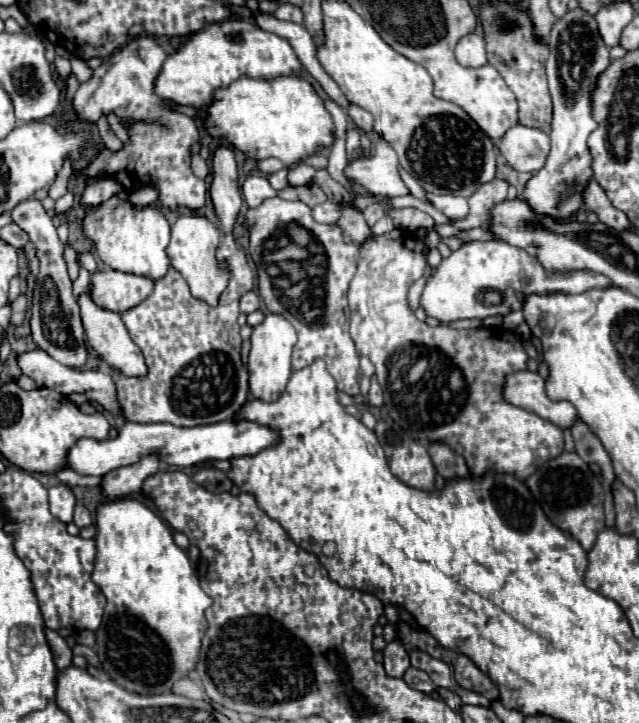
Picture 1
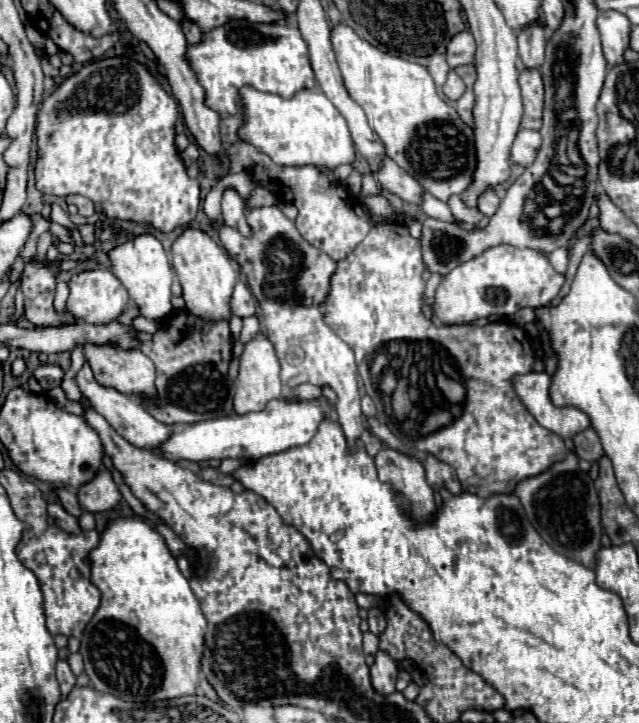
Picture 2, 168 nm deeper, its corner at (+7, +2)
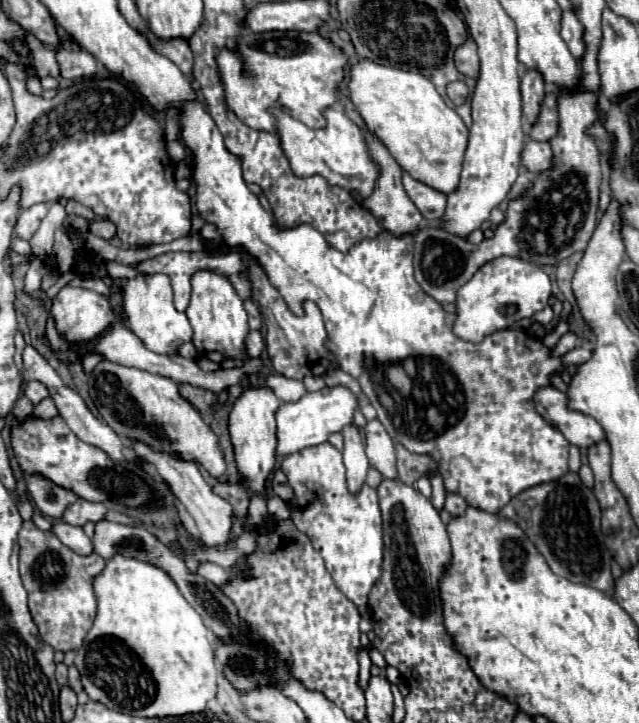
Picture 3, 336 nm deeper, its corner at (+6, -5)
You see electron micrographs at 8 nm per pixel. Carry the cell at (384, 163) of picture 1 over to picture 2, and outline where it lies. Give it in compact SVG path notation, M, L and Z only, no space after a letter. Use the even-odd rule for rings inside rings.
M384 159L382 169L378 173L372 173L372 175L380 183L380 187L398 195L402 201L412 203L412 205L422 203L424 189L420 187L420 183L414 177L410 177L404 169L400 169L392 159Z

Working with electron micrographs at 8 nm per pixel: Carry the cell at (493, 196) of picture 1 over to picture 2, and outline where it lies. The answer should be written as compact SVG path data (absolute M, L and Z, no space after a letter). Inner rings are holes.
M490 189L490 191L486 191L482 197L480 197L480 203L478 203L478 209L484 213L484 215L488 215L488 217L492 217L494 213L496 213L496 209L498 209L498 205L500 205L500 197Z

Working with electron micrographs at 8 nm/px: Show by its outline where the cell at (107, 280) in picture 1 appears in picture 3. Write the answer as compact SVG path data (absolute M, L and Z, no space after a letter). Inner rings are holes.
M65 286L53 298L51 314L59 334L69 340L91 340L115 322L109 298L73 286Z

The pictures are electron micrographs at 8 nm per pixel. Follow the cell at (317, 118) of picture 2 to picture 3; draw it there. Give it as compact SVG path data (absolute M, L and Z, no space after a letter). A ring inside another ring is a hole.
M329 106L323 110L327 126L319 130L307 128L303 122L291 118L279 108L271 108L269 112L275 116L275 134L281 140L283 154L287 156L291 172L295 176L307 178L307 176L319 174L333 186L357 190L363 198L367 198L373 192L373 186L379 174L377 166L367 156L367 144L361 136L361 130L345 116L345 112L339 106Z

